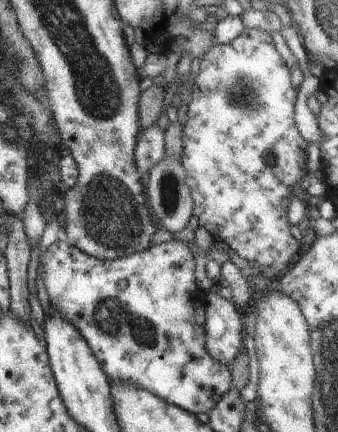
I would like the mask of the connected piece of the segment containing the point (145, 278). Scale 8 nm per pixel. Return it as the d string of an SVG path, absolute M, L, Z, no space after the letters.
M174 239L174 241L154 245L144 252L136 254L125 255L116 260L100 260L93 256L83 253L79 248L73 247L69 242L56 241L51 244L51 247L40 255L40 260L43 260L43 267L45 267L45 284L48 293L51 309L60 311L60 314L68 321L75 325L76 330L80 331L83 338L91 346L95 357L100 363L101 369L108 377L110 383L113 380L121 380L122 382L129 382L130 384L138 385L144 390L149 390L151 393L157 395L161 399L168 401L170 404L175 404L183 408L189 413L197 415L197 413L208 413L215 404L222 398L223 394L232 387L232 375L227 364L216 362L213 356L209 355L206 350L206 296L207 294L197 286L195 280L195 258L192 254L191 247L185 242Z

